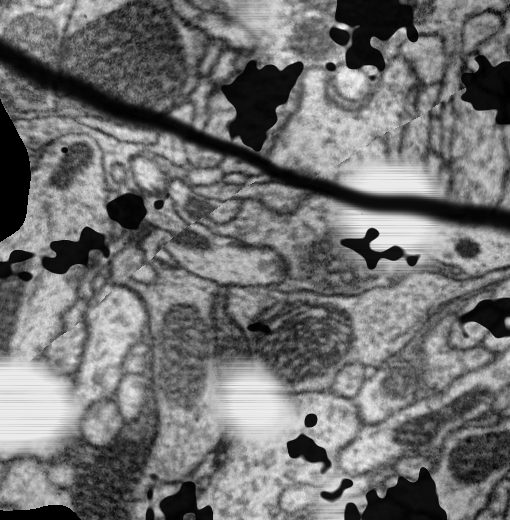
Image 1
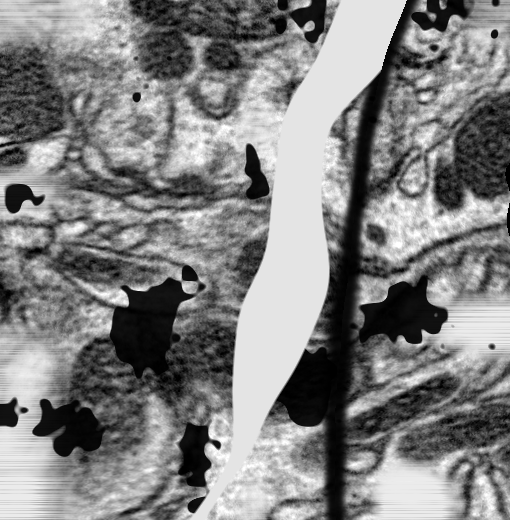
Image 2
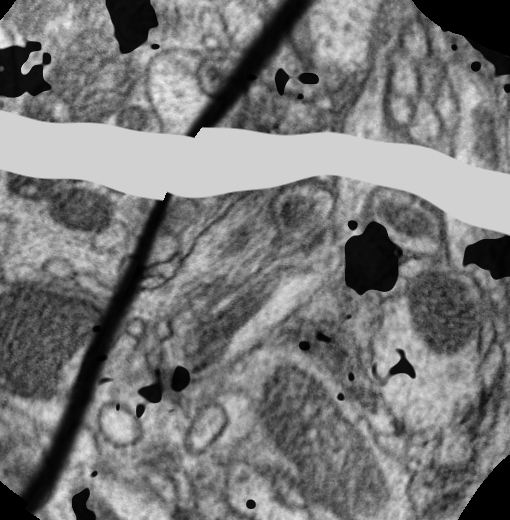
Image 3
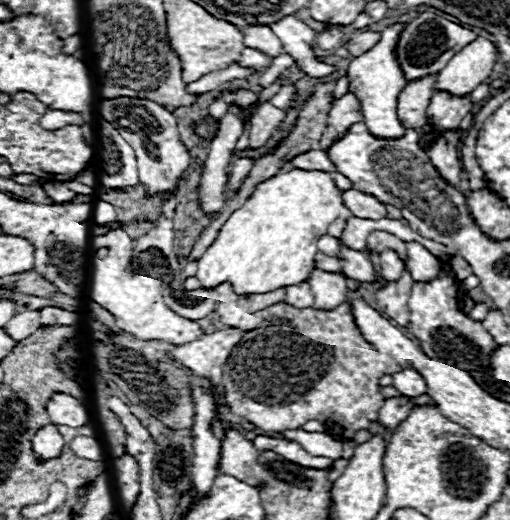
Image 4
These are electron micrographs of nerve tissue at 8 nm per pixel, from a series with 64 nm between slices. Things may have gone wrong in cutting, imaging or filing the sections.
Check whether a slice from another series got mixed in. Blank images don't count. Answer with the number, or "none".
4

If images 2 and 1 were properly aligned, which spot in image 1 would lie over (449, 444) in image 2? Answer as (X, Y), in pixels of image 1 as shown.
(494, 460)

